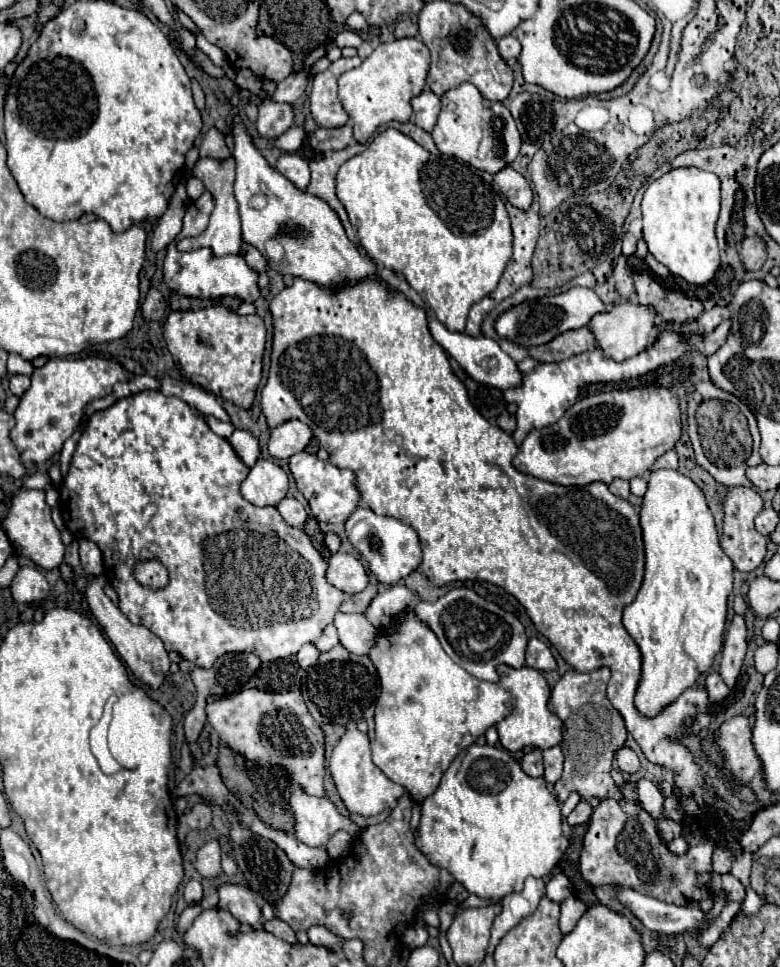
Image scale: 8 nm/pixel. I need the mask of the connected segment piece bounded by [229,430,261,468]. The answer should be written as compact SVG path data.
M239 430L239 436L231 436L231 438L229 438L229 444L233 446L233 450L237 452L237 456L239 456L249 468L255 466L259 454L261 454L257 436L253 436L251 432L241 432L241 430Z

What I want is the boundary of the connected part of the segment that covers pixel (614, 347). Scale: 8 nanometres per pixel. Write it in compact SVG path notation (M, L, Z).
M619 300L613 304L611 310L595 314L589 322L591 330L595 332L597 346L611 356L613 360L627 360L635 354L639 354L647 344L653 340L655 334L655 308L653 306L643 306L643 304L633 304L629 300Z

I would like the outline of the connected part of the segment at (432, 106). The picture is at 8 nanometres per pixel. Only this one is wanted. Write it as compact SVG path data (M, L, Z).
M425 86L425 90L411 100L411 108L413 108L413 122L423 130L431 132L437 124L437 116L441 110L439 98Z

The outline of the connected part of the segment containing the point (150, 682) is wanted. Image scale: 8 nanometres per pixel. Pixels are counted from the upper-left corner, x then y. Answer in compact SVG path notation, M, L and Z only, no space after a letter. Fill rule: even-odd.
M97 576L97 578L87 586L87 600L89 600L89 606L91 606L93 616L95 616L95 618L99 620L99 624L105 628L109 640L113 642L113 646L115 646L115 650L119 652L119 656L123 658L123 662L131 668L131 672L133 672L141 682L145 682L147 686L159 688L161 682L165 680L167 672L169 672L169 666L171 666L171 660L169 660L169 656L167 656L167 650L163 648L163 642L161 642L151 630L147 630L145 626L131 624L131 622L119 612L119 608L105 596L103 584L105 584L105 578L103 578L103 576Z

